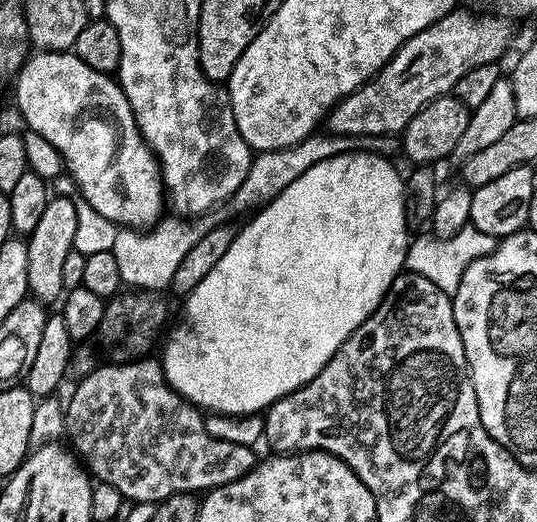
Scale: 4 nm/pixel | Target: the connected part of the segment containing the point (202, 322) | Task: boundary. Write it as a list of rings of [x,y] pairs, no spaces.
[[[353,152],[337,154],[336,157],[326,158],[325,161],[310,166],[309,170],[299,178],[289,182],[283,190],[272,200],[268,201],[250,217],[244,228],[240,227],[235,234],[233,246],[225,250],[221,262],[201,278],[201,282],[185,298],[187,304],[183,308],[183,321],[175,328],[175,333],[167,340],[163,348],[161,363],[163,373],[169,386],[177,394],[181,394],[190,404],[200,410],[220,416],[250,416],[262,413],[270,408],[273,402],[285,398],[291,392],[296,392],[305,386],[317,374],[321,374],[323,367],[337,354],[337,350],[365,322],[375,313],[383,295],[391,289],[391,284],[404,271],[407,263],[407,246],[409,243],[409,229],[405,218],[405,198],[403,197],[404,177],[394,168],[388,157],[377,153]]]

